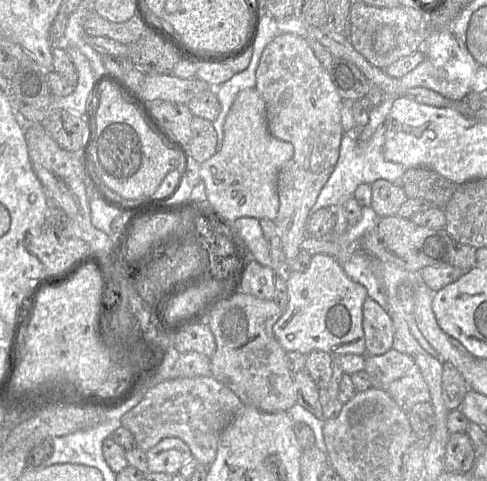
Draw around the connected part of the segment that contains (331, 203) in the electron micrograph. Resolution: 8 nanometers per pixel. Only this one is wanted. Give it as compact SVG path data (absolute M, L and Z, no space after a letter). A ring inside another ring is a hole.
M381 125L366 141L360 141L356 132L344 132L340 145L340 154L337 163L322 187L315 204L310 209L310 215L320 208L340 208L353 196L356 188L363 183L372 184L378 179L399 184L406 167L399 163L387 161L383 157L382 148L385 141L385 126Z

